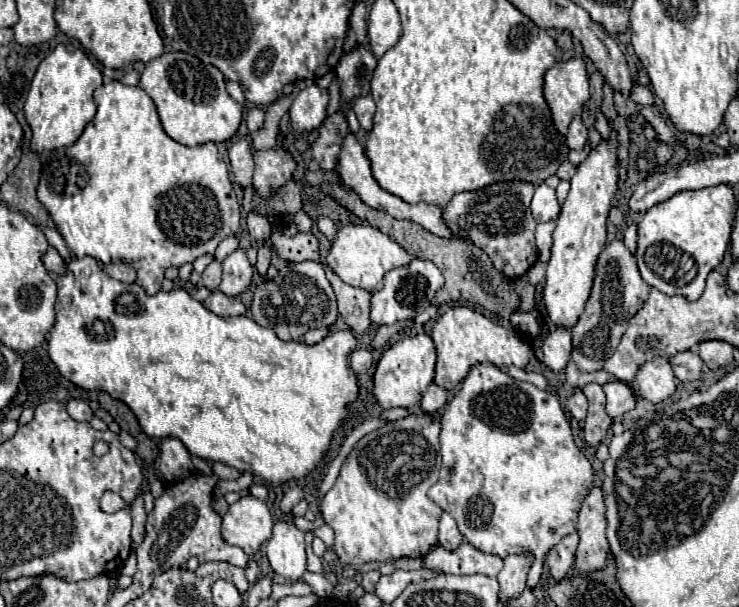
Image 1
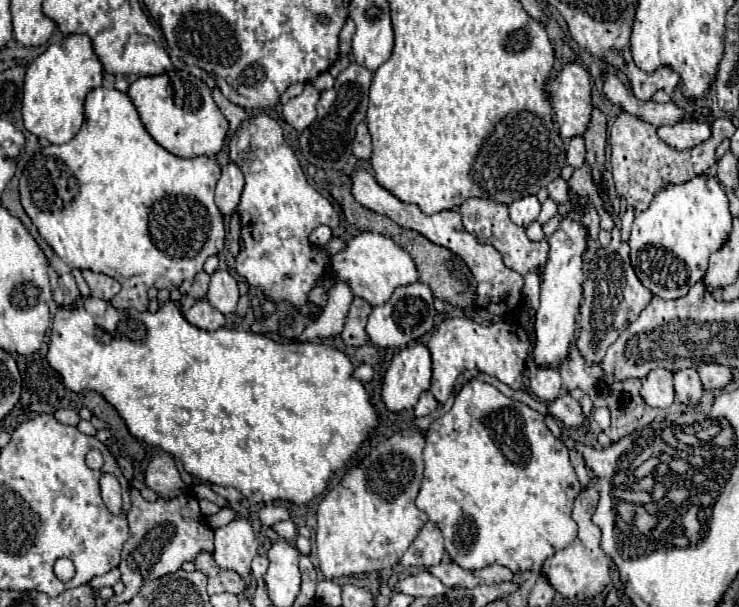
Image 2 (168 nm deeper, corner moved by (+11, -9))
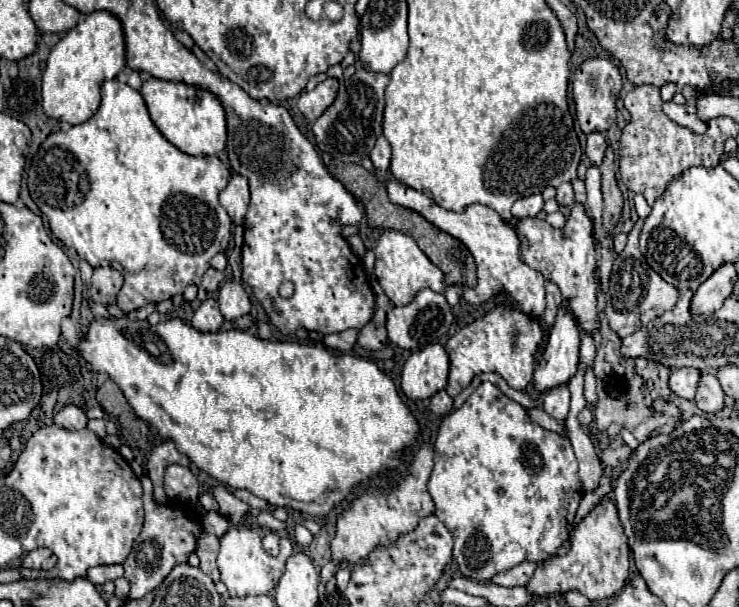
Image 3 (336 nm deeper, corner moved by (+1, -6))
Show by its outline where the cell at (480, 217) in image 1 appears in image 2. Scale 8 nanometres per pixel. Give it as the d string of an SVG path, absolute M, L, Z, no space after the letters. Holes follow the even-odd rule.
M466 199L458 207L462 215L462 225L468 233L472 233L478 243L482 245L492 245L500 255L502 261L508 269L526 275L530 271L538 271L540 265L546 263L546 253L548 253L548 243L546 239L542 243L532 243L526 237L526 229L520 229L508 215L508 205L506 203L496 203L490 199Z

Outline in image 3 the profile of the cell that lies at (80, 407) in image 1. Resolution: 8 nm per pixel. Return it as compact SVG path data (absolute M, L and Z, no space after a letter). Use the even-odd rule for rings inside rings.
M64 406L54 416L54 424L64 430L82 430L82 428L86 428L86 422L88 422L86 414L76 406Z

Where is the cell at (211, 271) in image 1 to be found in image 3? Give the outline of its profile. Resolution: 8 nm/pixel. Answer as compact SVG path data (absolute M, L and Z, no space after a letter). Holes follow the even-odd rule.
M208 268L208 272L202 276L202 286L204 286L206 292L216 292L220 288L222 280L224 280L222 272L218 272L214 268Z

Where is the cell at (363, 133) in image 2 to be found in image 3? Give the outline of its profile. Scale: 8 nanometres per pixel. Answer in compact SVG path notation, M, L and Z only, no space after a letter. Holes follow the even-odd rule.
M380 136L376 146L374 146L374 150L370 152L370 158L372 158L376 170L388 170L390 168L390 156L392 156L390 144L386 142L384 136Z

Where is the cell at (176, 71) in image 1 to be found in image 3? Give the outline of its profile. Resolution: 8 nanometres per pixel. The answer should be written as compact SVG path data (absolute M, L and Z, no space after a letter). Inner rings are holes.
M150 78L140 88L144 102L148 106L150 118L162 136L172 142L178 150L190 156L210 156L218 154L226 146L226 114L222 104L208 90L188 86L184 82L168 82Z

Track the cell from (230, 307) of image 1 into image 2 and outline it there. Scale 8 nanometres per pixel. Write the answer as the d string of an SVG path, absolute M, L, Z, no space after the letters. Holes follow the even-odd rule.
M198 299L190 309L188 313L184 315L192 325L204 329L204 331L216 331L220 327L226 325L226 317L214 309L206 299Z

